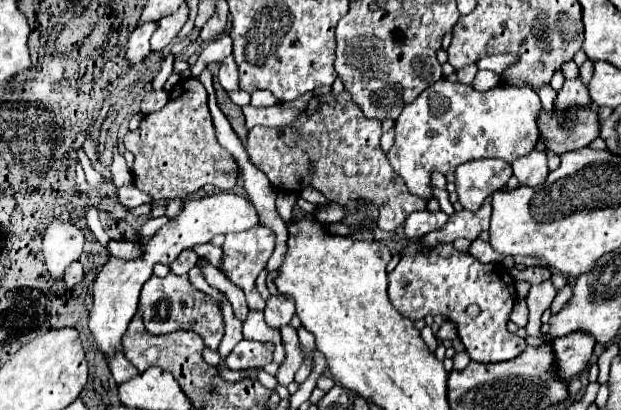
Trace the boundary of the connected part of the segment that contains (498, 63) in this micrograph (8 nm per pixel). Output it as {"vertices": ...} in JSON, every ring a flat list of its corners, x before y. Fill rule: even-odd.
{"vertices":[[486,56,476,64,476,68,478,70,490,70,490,72,498,74,498,70,502,70,510,64,514,64,514,56]]}

